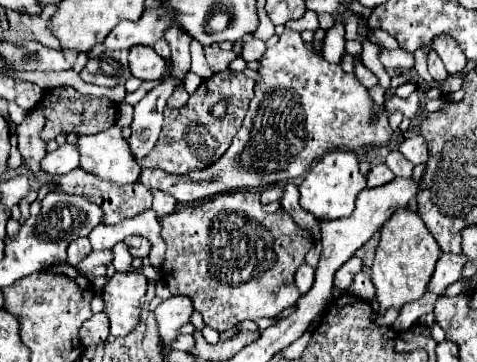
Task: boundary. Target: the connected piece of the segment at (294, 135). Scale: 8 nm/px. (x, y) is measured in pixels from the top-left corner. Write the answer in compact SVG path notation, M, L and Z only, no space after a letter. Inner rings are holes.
M286 29L276 37L274 43L268 45L266 53L260 57L260 81L254 85L254 97L250 101L248 113L242 121L242 127L232 139L228 151L208 169L192 171L186 175L170 175L160 169L142 169L140 183L150 189L160 189L170 193L178 203L194 203L206 197L214 197L218 193L228 193L236 189L266 189L276 183L286 183L288 179L296 179L304 175L314 159L318 161L324 153L332 149L358 149L364 145L384 145L388 143L392 129L386 119L386 111L378 115L376 121L370 119L372 99L368 97L368 89L356 79L356 75L348 75L340 65L328 63L322 55L312 51L310 43L304 43L298 31Z

